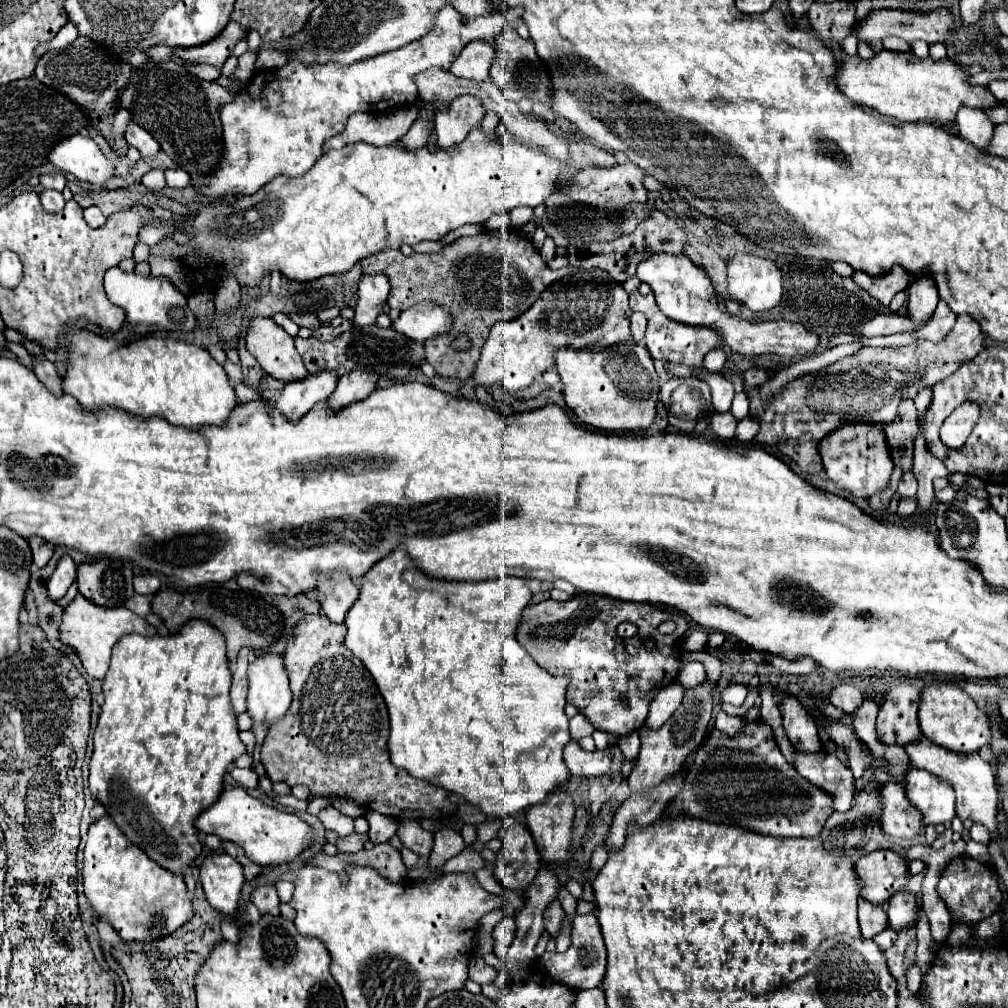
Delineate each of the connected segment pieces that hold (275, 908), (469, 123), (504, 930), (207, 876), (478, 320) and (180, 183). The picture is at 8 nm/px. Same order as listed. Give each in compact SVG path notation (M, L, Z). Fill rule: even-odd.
M263 885L263 887L257 887L253 893L251 893L251 901L255 903L255 907L261 911L261 913L271 913L271 915L279 915L279 895L275 891L275 885Z
M461 95L461 99L455 99L451 107L445 111L437 111L435 115L435 133L437 133L437 145L439 147L451 147L455 143L461 143L467 133L481 123L485 115L485 109L477 99L471 95Z
M507 915L507 917L495 927L495 931L493 931L495 953L497 953L497 957L499 957L501 961L505 961L505 957L507 957L507 949L511 947L513 939L515 939L515 931L517 931L517 927L515 927L515 923L513 923L513 919L511 919L509 915Z
M211 853L199 867L199 879L211 907L223 915L235 915L245 883L243 867L227 853Z
M483 231L477 237L461 237L457 241L453 241L451 245L443 247L439 253L423 253L423 255L401 255L401 251L397 249L385 249L379 251L375 255L369 255L361 261L363 273L385 273L391 281L391 293L387 299L387 305L391 309L409 309L409 305L417 305L423 301L433 301L441 307L445 307L453 319L453 325L447 333L443 335L435 335L429 341L423 343L425 347L425 357L427 361L435 367L437 375L441 377L455 377L455 379L471 379L477 359L481 355L481 347L489 335L489 329L499 323L499 321L507 321L507 319L517 319L517 315L523 315L535 301L537 297L555 281L559 281L561 277L565 277L569 273L569 267L553 271L545 265L545 261L541 259L539 251L535 251L533 243L525 237L521 237L515 231ZM459 333L467 333L473 341L473 347L469 351L453 351L451 349L451 341L459 335Z
M167 169L165 179L167 179L167 185L173 189L183 189L189 185L189 175L181 169Z

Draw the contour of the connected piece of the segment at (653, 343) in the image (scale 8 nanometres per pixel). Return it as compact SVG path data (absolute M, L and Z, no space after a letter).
M633 291L629 295L629 307L633 311L641 311L647 315L647 331L645 331L645 345L655 361L669 361L669 363L681 363L689 367L699 367L703 363L703 357L721 347L719 335L709 327L685 327L685 323L673 323L673 319L665 319L661 315L661 309L657 307L653 295L641 295L639 291Z

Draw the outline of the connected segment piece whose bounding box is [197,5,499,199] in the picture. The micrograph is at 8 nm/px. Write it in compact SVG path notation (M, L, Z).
M443 7L437 17L435 17L435 27L431 33L425 37L395 49L387 51L385 55L375 55L373 59L363 59L361 63L351 63L349 67L341 67L339 63L313 63L313 67L305 67L303 63L293 63L289 59L281 69L271 69L271 71L261 71L255 73L253 79L243 87L241 91L235 93L233 103L225 103L219 111L219 119L223 125L223 139L225 139L225 159L217 163L217 171L209 175L207 183L199 185L197 191L205 197L235 197L235 195L251 195L257 193L263 185L267 185L273 177L277 175L289 175L289 177L299 177L305 171L313 167L313 163L321 157L323 143L341 133L345 129L347 119L361 111L361 113L377 113L377 111L389 111L397 105L407 105L415 103L419 97L417 85L413 81L413 75L429 69L429 67L439 67L439 69L449 69L449 65L457 59L461 49L475 41L495 41L499 35L495 15L485 15L485 17L463 17L459 15L453 7Z

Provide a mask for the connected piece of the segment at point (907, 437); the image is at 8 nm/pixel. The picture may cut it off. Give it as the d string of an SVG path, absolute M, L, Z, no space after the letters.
M907 399L907 401L901 401L897 419L893 419L893 423L885 425L893 463L897 467L901 467L903 471L909 471L913 465L913 441L915 441L915 433L917 433L915 417L917 417L915 405L911 399Z

